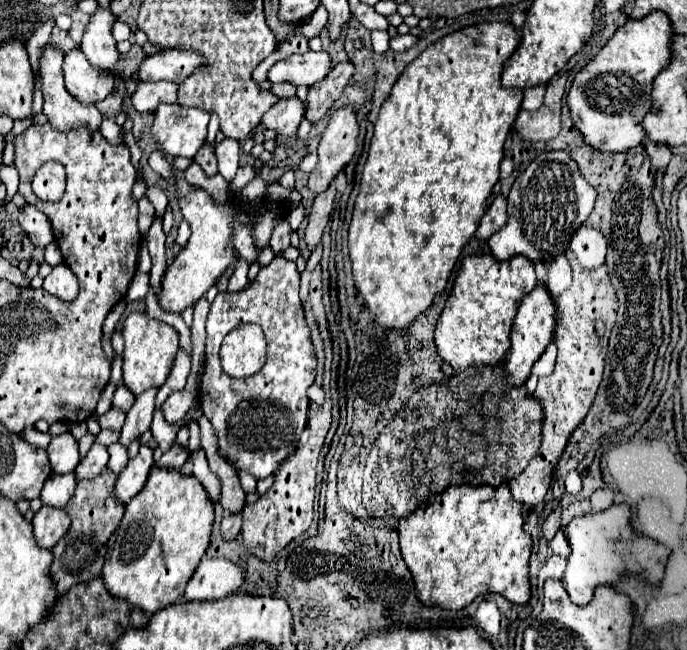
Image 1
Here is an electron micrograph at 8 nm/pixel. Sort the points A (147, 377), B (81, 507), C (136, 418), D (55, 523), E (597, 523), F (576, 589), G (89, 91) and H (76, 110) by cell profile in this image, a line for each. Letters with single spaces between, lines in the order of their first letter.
A
B
C
D
E F
G
H

